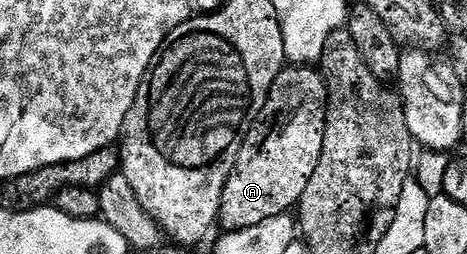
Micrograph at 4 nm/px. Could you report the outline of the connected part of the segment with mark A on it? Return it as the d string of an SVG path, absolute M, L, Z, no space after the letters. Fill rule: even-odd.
M285 67L276 77L268 98L264 104L254 128L248 133L236 163L228 174L228 182L224 185L224 194L220 200L220 217L228 220L232 227L243 227L262 223L262 219L270 219L274 215L295 210L303 198L306 185L314 175L322 155L323 135L327 127L329 111L329 82L325 74L316 67Z

